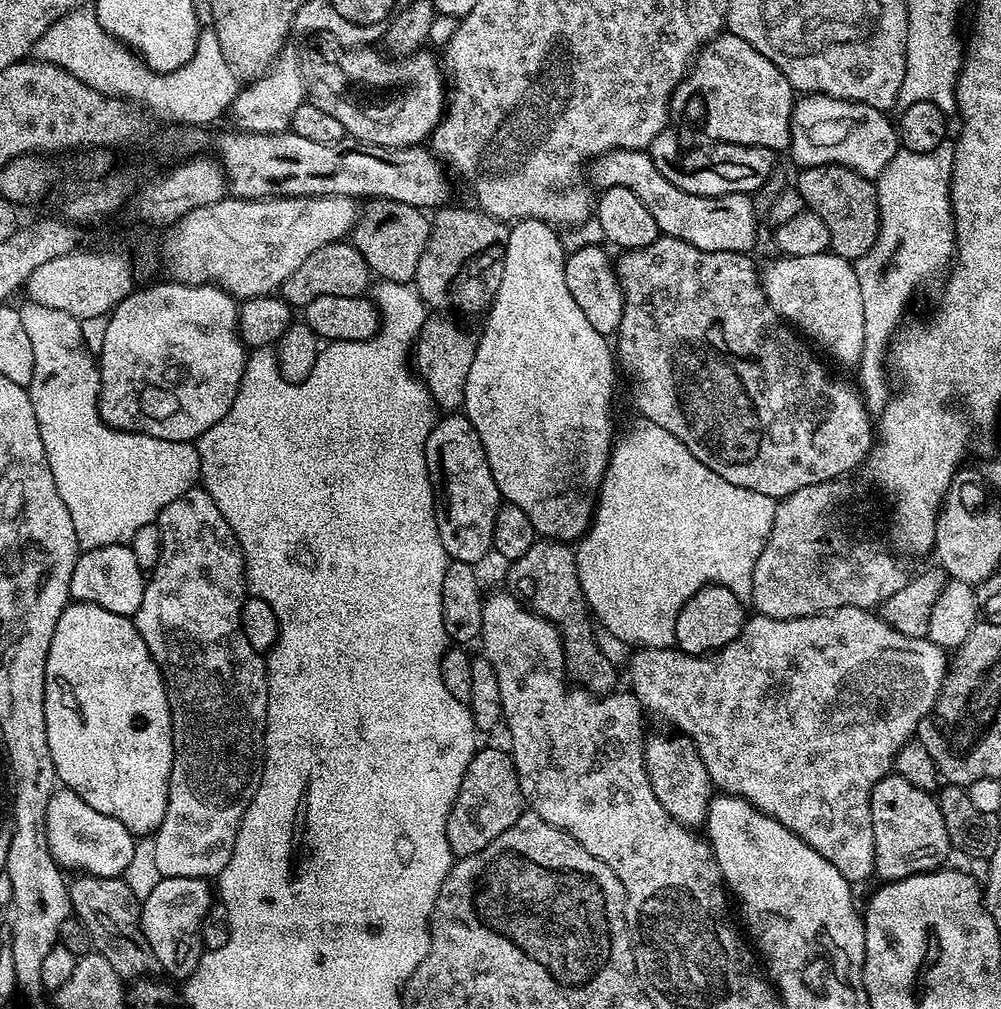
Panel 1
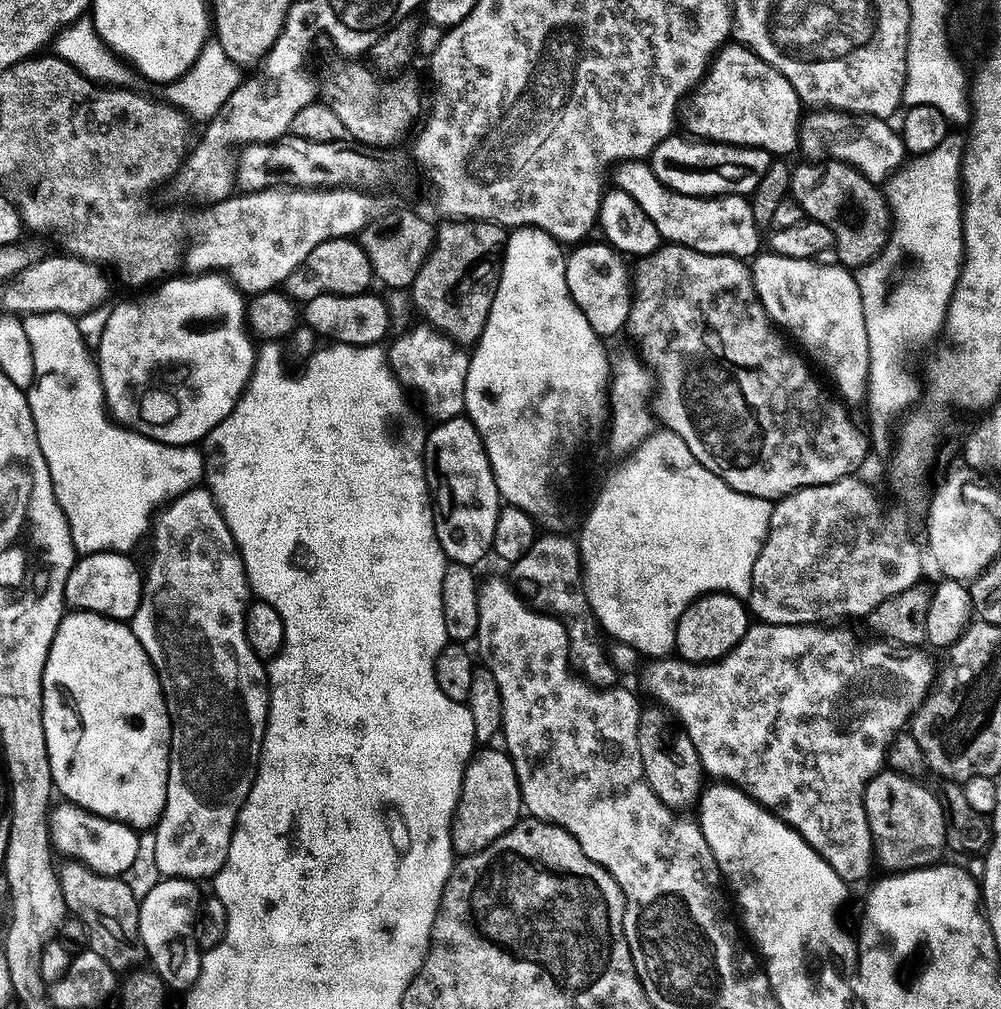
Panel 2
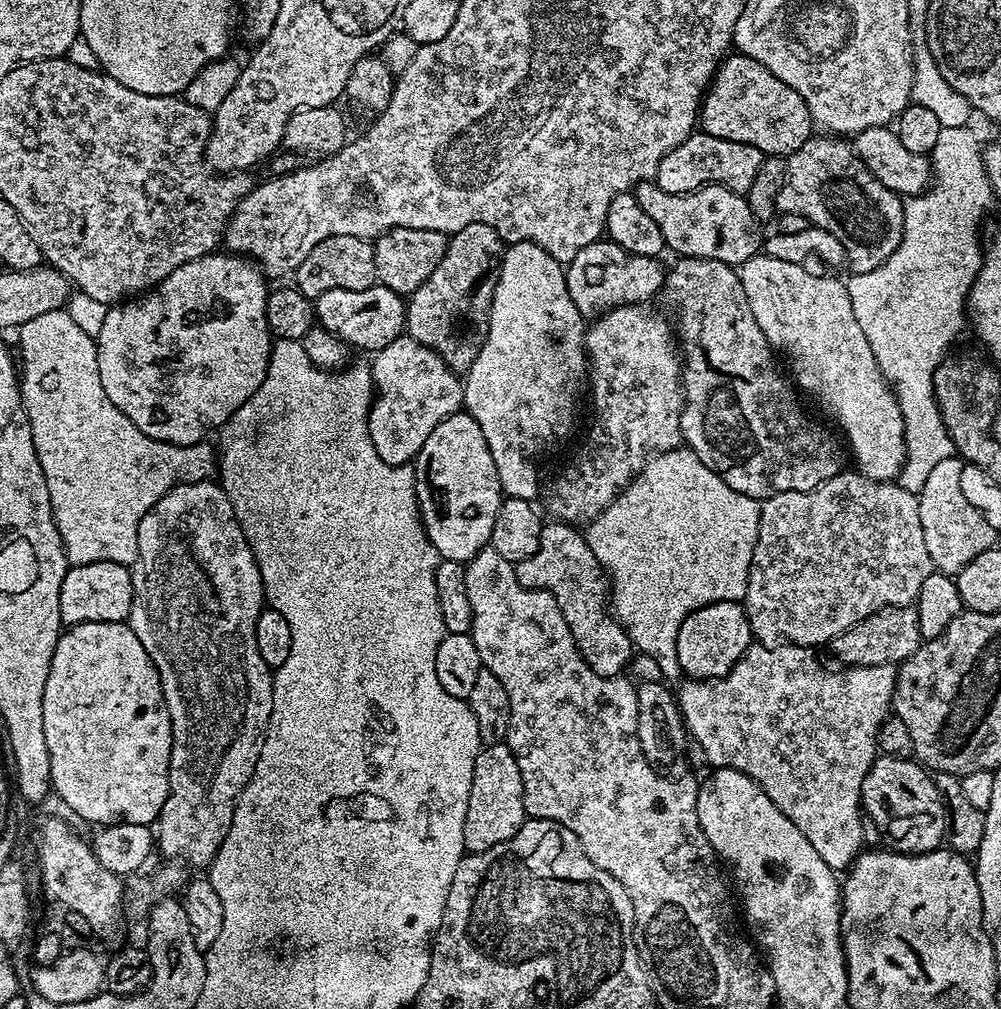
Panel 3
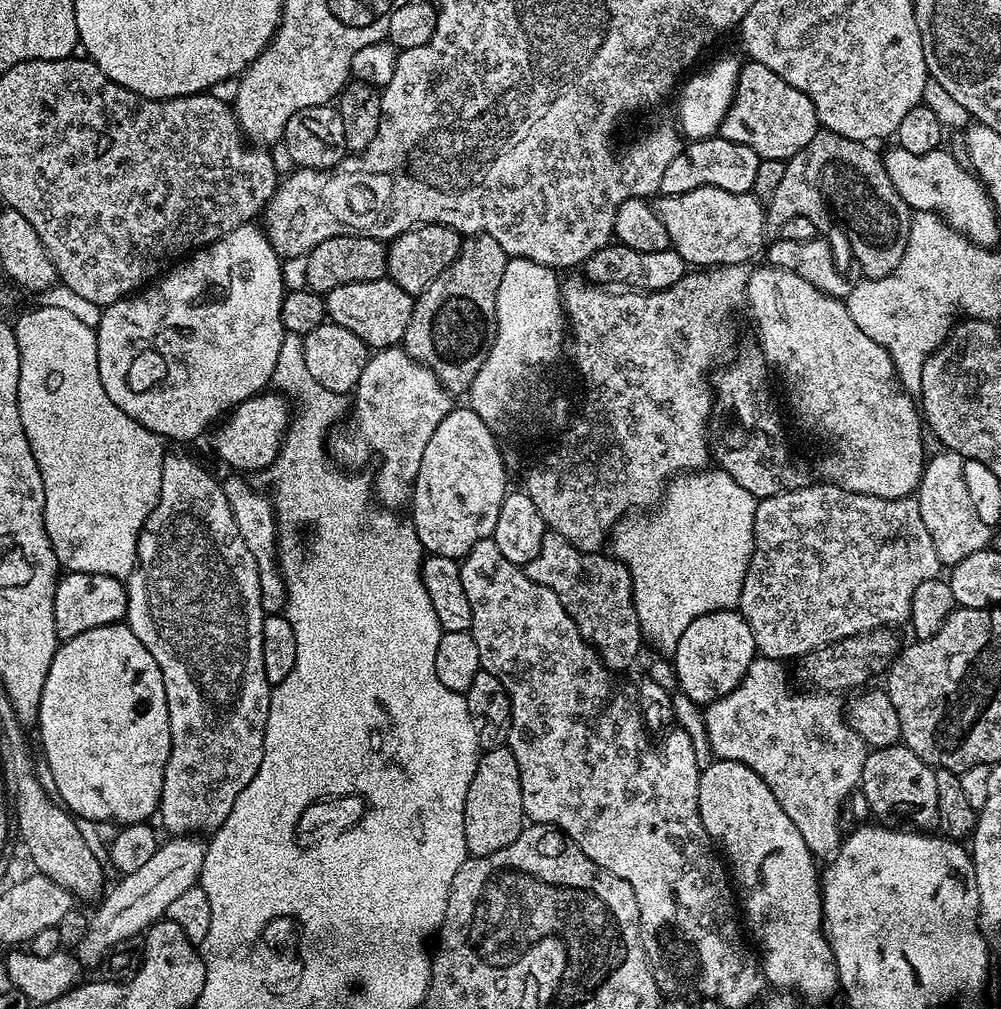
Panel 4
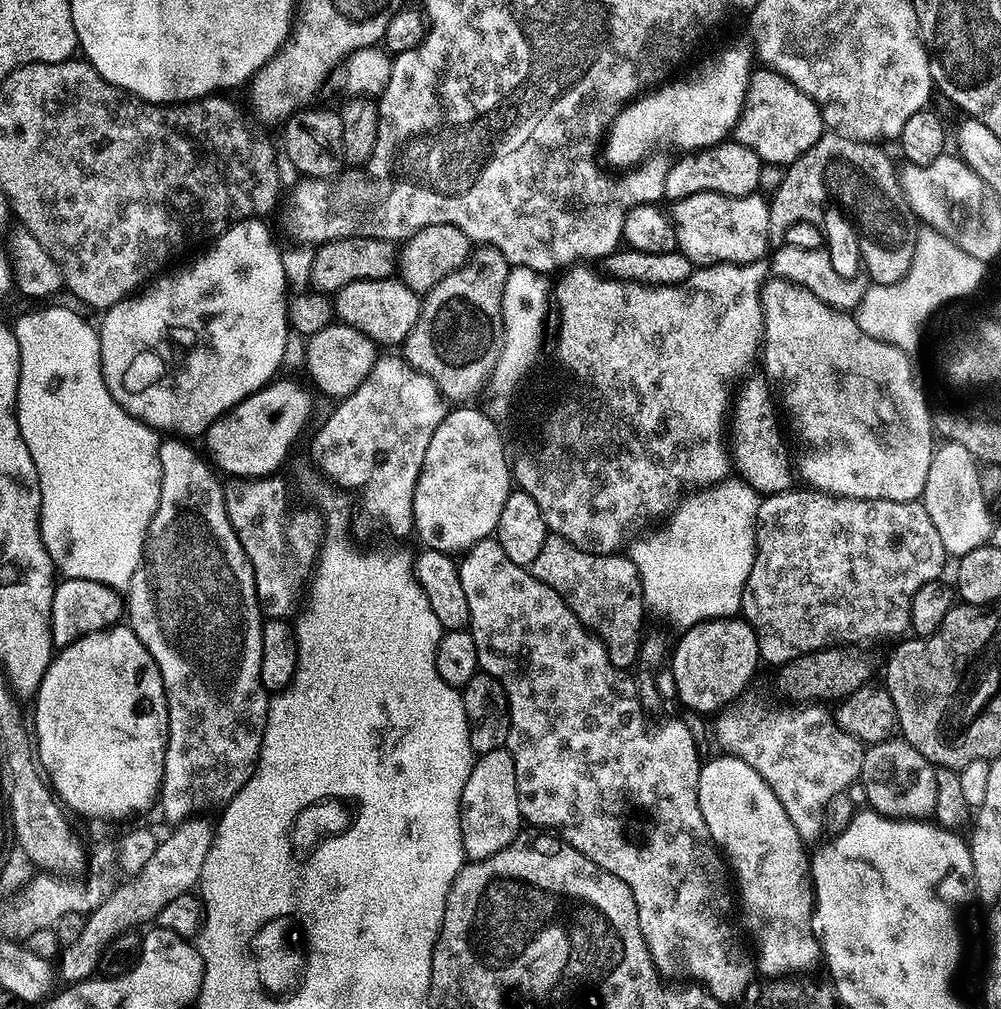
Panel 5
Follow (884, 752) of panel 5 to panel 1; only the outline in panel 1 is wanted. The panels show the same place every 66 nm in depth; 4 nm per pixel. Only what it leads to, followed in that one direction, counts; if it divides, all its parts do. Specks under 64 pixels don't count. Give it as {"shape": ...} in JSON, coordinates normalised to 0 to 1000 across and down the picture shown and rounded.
{"shape":[[[894,767],[882,769],[869,787],[869,815],[873,819],[873,858],[874,867],[883,874],[904,872],[919,868],[923,864],[934,864],[949,845],[945,815],[941,815],[941,803],[936,790],[930,785],[922,785],[917,779],[905,775],[905,771]]]}

